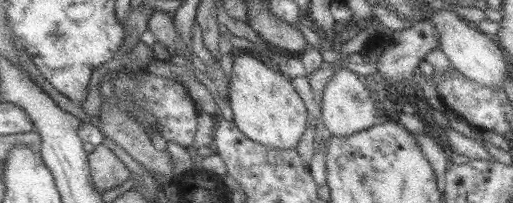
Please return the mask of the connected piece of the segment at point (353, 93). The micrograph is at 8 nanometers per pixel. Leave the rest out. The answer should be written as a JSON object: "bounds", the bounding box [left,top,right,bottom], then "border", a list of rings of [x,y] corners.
{"bounds":[320,66,379,136],"border":[[[344,66],[328,80],[320,102],[322,122],[331,135],[346,136],[379,123],[374,110],[377,104],[368,81]]]}

